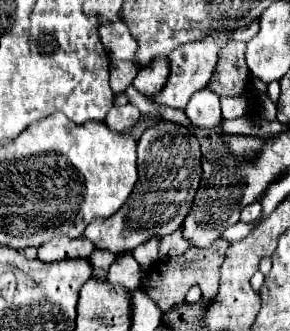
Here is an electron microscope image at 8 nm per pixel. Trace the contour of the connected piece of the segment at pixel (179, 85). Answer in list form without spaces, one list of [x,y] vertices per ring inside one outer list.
[[[255,19],[249,27],[239,27],[239,29],[217,29],[211,35],[205,35],[201,41],[191,41],[187,45],[179,45],[179,49],[175,49],[175,53],[171,53],[169,63],[171,63],[171,73],[169,73],[169,81],[163,87],[163,93],[159,93],[157,99],[153,99],[157,105],[167,105],[173,109],[185,109],[187,101],[191,99],[191,95],[203,87],[207,87],[211,73],[215,69],[219,51],[223,45],[231,43],[231,41],[241,41],[247,43],[251,41],[255,35],[259,33],[259,19]]]

